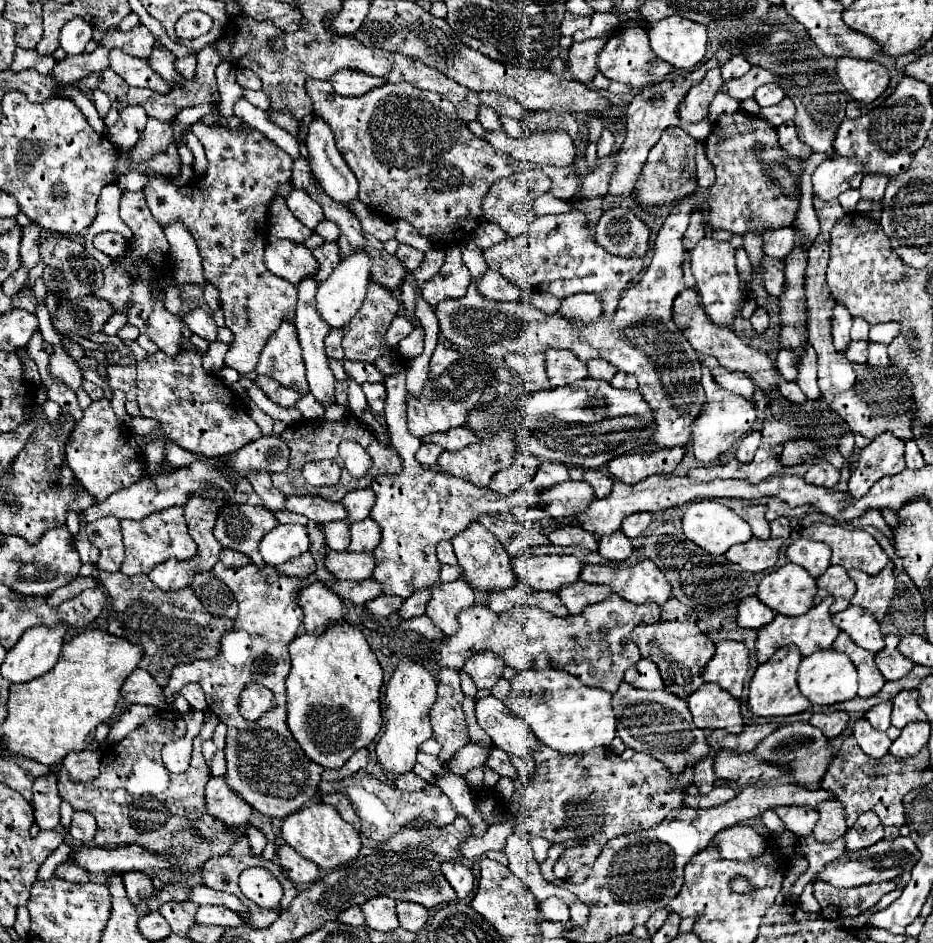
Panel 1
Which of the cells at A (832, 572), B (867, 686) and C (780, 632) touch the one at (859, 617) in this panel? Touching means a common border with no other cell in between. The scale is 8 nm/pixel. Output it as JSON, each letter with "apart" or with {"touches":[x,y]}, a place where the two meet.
{"A":{"touches":[840,611]},"B":{"touches":[856,643]},"C":{"touches":[834,624]}}

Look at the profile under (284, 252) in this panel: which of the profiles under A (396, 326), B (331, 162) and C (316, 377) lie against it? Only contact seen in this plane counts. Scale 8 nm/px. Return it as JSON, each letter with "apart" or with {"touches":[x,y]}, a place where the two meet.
{"A":"apart","B":"apart","C":{"touches":[304,278]}}

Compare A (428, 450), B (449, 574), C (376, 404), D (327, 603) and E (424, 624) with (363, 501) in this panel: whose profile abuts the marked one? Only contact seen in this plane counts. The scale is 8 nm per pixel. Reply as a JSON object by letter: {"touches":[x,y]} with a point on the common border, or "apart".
{"A":"apart","B":"apart","C":"apart","D":"apart","E":"apart"}

